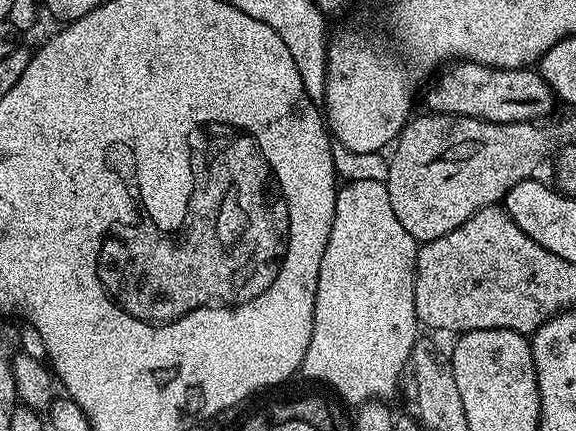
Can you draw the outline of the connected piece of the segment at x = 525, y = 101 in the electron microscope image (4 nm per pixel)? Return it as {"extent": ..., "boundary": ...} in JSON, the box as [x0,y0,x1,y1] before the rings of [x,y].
{"extent":[426,59,557,125],"boundary":[[[459,59],[448,64],[439,75],[427,89],[426,108],[433,113],[456,113],[462,117],[476,117],[504,125],[546,118],[550,114],[547,112],[557,105],[557,98],[543,76],[531,67],[491,69],[487,65],[478,65],[475,61]]]}

